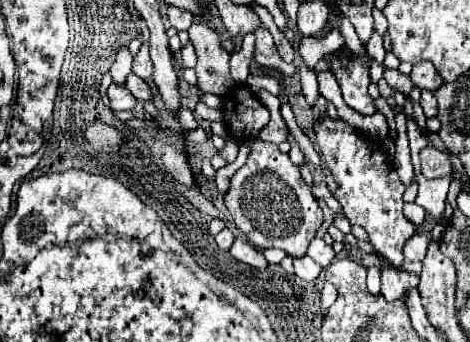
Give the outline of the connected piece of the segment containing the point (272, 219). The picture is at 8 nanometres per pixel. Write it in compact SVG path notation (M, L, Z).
M263 140L251 142L251 154L245 166L241 166L231 178L225 206L251 244L259 248L281 248L291 258L305 256L309 242L323 224L321 208L311 194L311 188L303 182L297 166L287 154L279 152L277 144Z

